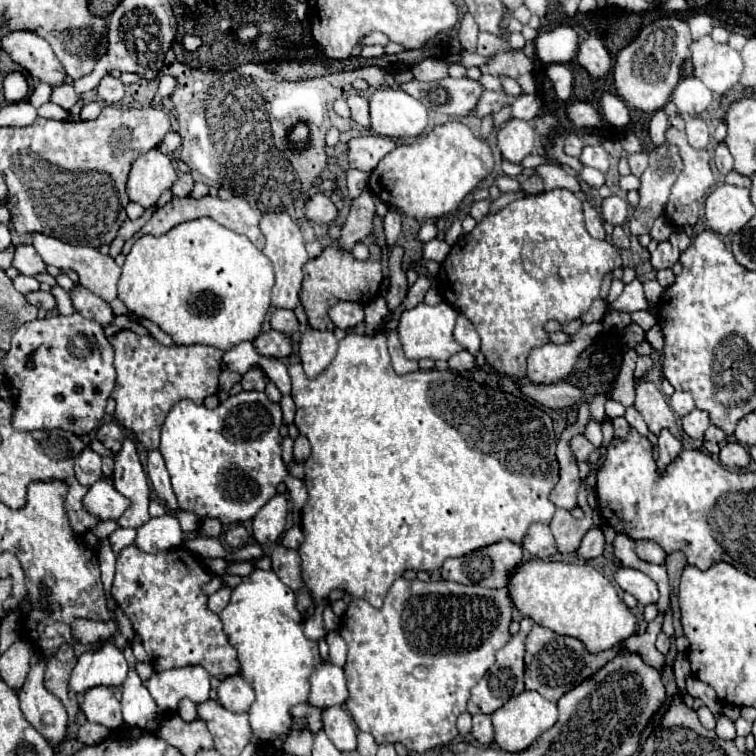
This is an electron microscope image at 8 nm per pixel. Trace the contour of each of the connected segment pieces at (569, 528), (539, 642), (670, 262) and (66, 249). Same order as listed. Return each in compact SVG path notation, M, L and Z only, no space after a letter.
M556 510L552 522L550 522L550 530L556 538L556 546L558 552L574 552L580 546L582 536L594 526L592 522L592 514L584 516L582 520L574 518L568 510Z
M534 624L530 634L526 636L526 658L524 658L526 690L536 690L546 700L558 702L566 692L570 692L572 688L582 684L584 680L592 678L606 662L610 662L616 656L616 650L618 650L618 646L612 650L600 652L600 654L590 654L580 640L576 640L572 636L560 636L544 626Z
M660 242L658 248L652 252L652 266L654 270L662 270L662 268L672 268L676 262L678 262L678 256L680 256L680 250L674 248L670 242Z
M32 234L32 246L36 248L36 252L40 254L40 258L46 264L52 264L52 266L60 268L62 272L66 272L70 268L76 270L78 276L80 276L82 286L88 288L90 292L94 292L96 296L100 296L102 300L112 302L116 298L116 284L118 284L118 278L120 278L120 268L118 268L118 264L110 256L100 254L96 248L72 246L72 244L66 244L66 242L58 240L58 238L46 236L46 234Z

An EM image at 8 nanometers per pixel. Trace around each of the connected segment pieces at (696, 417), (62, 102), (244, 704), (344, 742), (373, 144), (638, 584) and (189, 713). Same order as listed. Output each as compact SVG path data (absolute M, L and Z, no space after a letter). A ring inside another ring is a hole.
M692 410L688 416L684 416L680 420L684 432L690 436L690 438L696 438L696 440L704 440L704 432L706 428L710 426L710 416L708 412L702 412L702 410Z
M64 84L64 86L58 86L58 88L52 90L50 102L62 106L64 110L70 110L78 102L78 94L74 92L74 88L70 84Z
M228 676L218 688L218 702L230 712L248 712L254 702L254 690L242 676Z
M342 706L326 708L322 712L322 724L326 736L338 750L350 752L356 748L356 728L350 714Z
M360 136L360 138L352 138L348 142L348 152L350 152L350 168L362 170L366 174L370 174L378 162L398 146L398 142L394 142L392 138L384 138L384 136Z
M620 568L614 574L614 578L616 578L618 586L624 592L632 594L640 604L656 604L658 602L658 586L644 572L632 570L632 568Z
M182 700L178 706L178 714L184 722L192 722L196 718L196 706L192 700Z

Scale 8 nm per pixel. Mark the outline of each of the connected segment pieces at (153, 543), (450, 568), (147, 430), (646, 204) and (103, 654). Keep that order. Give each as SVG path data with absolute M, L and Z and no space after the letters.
M166 514L160 518L150 518L138 530L134 546L142 552L160 552L160 550L174 550L182 544L182 528L174 514Z
M500 540L490 546L484 546L480 550L474 550L462 558L450 558L442 566L442 580L452 580L460 584L482 584L486 588L504 588L508 586L508 580L512 572L522 564L522 546L510 540Z
M120 330L110 338L114 348L114 368L116 368L116 388L112 398L116 400L116 418L128 430L132 430L138 440L148 448L158 448L160 426L170 412L170 408L190 398L202 404L208 394L218 392L218 376L222 372L224 352L212 346L164 346L152 334L138 336L132 330Z
M672 144L656 146L650 156L650 166L642 174L640 186L640 204L630 220L630 232L634 236L650 234L654 220L664 212L670 188L682 172L682 156Z
M110 642L102 644L96 650L88 650L78 658L78 664L72 670L70 690L84 694L94 686L118 688L128 676L128 662L124 654Z

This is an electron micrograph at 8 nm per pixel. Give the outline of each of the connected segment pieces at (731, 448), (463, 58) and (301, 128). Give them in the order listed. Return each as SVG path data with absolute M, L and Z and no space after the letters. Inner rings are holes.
M728 442L720 450L720 462L724 466L730 466L730 468L748 468L748 464L750 464L750 452L740 442Z
M462 52L460 54L460 66L464 66L464 68L470 68L470 66L480 66L480 64L484 64L486 62L486 58L484 56L478 56L478 54L470 54L470 52Z
M296 124L296 126L290 130L290 138L292 138L292 146L302 148L302 146L308 142L308 138L310 138L308 126L306 126L306 124Z

